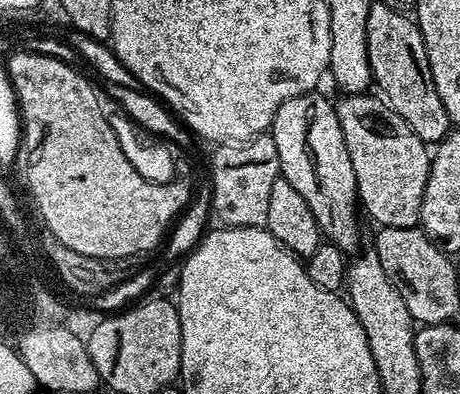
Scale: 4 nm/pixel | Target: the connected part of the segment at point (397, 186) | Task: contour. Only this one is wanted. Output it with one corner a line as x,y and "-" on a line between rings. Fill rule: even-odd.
346,94
341,97
343,100
336,104
340,130
348,146
348,158
352,158
352,170
356,170
358,198
365,215
367,212
375,220
375,225
384,228
412,228
419,223
420,202
426,189
432,156
428,145
413,132
408,122
404,122
404,118
400,118
400,114
392,111
389,104
377,95
370,95

